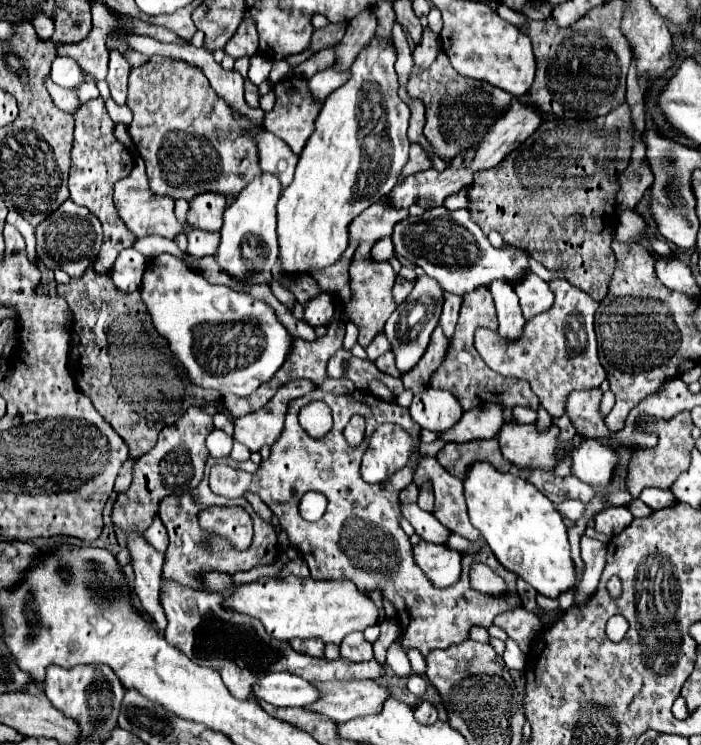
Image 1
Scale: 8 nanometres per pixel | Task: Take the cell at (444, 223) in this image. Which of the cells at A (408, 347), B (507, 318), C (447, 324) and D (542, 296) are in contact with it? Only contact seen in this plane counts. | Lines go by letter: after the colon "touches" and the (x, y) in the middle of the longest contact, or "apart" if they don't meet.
A: touches (436, 281)
B: touches (501, 281)
C: touches (453, 293)
D: touches (521, 279)

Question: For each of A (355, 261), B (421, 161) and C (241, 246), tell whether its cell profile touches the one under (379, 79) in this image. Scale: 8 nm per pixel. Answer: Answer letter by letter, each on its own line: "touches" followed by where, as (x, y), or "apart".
A: touches (349, 236)
B: touches (404, 165)
C: touches (279, 196)

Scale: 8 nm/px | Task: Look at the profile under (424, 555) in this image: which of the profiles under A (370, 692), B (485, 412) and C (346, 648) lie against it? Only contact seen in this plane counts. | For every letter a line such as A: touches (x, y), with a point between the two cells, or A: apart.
A: apart
B: apart
C: apart

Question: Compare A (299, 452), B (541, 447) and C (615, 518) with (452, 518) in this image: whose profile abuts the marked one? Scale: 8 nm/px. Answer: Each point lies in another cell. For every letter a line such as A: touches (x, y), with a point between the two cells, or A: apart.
A: touches (414, 470)
B: apart
C: apart

